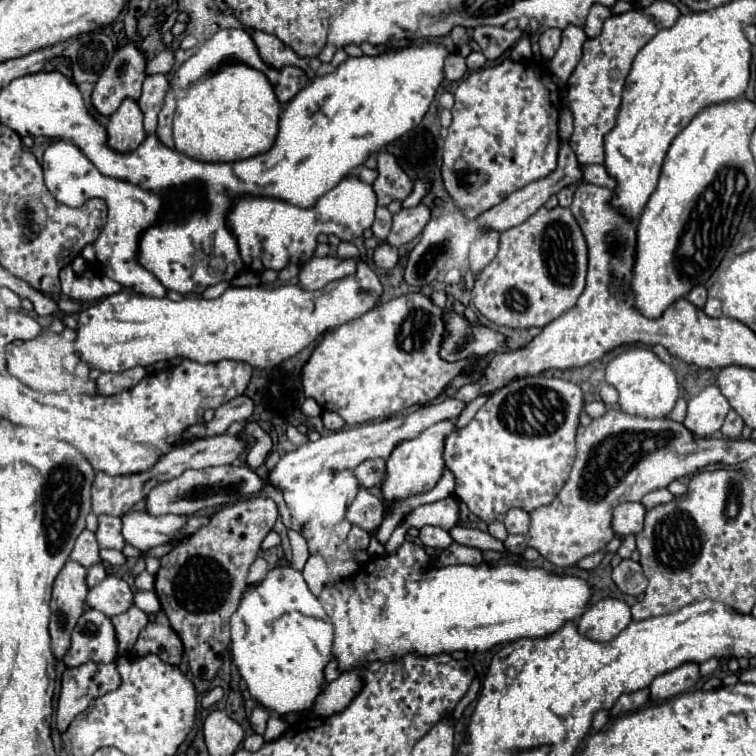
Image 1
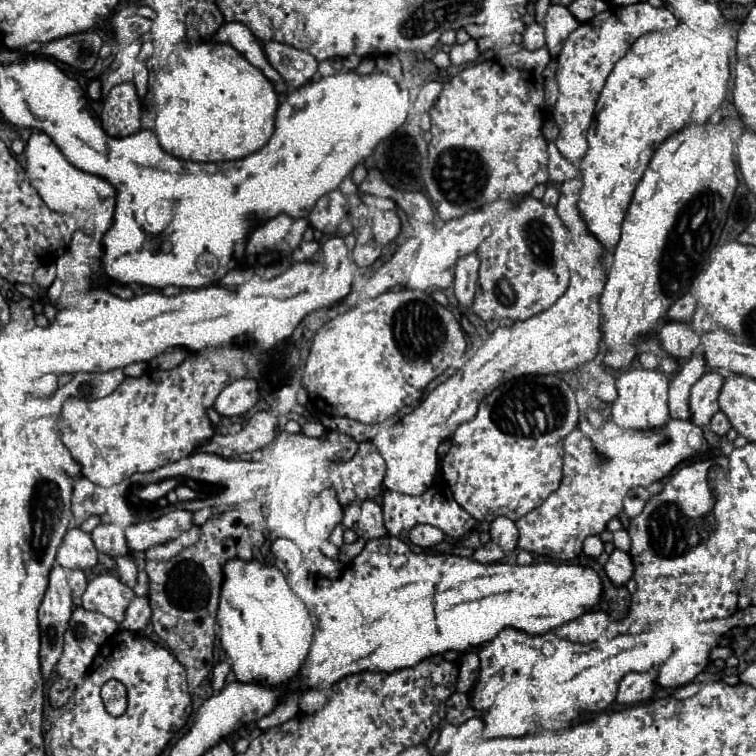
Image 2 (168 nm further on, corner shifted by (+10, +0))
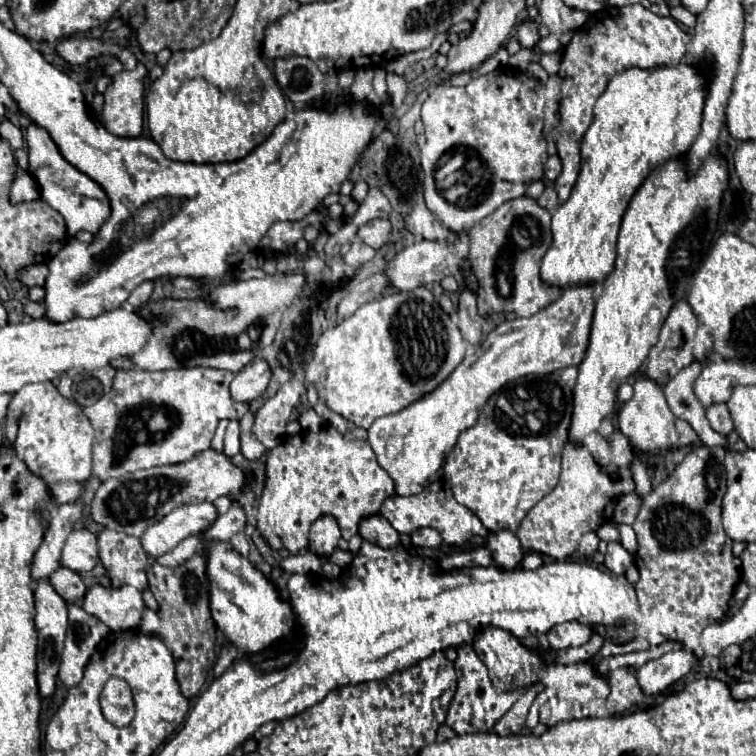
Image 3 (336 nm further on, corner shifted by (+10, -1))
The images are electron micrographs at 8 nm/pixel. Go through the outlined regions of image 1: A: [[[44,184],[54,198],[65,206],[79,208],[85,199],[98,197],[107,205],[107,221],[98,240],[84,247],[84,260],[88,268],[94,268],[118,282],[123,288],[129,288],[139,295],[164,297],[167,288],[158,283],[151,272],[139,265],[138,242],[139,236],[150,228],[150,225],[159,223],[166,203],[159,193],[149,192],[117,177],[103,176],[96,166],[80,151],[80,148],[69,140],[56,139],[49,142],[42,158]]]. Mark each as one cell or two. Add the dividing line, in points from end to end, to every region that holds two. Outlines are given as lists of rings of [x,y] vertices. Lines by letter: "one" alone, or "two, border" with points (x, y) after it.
A: one

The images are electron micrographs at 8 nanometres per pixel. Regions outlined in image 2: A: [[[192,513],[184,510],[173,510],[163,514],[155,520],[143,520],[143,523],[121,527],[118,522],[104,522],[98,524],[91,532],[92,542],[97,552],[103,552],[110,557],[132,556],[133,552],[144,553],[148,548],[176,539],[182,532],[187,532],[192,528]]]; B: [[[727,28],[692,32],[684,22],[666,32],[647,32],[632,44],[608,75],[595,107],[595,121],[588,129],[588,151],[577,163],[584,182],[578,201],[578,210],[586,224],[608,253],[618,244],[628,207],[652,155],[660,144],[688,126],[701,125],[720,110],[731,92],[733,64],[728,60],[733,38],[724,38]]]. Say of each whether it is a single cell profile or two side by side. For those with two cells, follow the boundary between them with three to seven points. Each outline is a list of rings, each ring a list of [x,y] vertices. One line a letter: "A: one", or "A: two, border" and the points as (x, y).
A: two, border (124, 528), (126, 545), (132, 553)
B: one

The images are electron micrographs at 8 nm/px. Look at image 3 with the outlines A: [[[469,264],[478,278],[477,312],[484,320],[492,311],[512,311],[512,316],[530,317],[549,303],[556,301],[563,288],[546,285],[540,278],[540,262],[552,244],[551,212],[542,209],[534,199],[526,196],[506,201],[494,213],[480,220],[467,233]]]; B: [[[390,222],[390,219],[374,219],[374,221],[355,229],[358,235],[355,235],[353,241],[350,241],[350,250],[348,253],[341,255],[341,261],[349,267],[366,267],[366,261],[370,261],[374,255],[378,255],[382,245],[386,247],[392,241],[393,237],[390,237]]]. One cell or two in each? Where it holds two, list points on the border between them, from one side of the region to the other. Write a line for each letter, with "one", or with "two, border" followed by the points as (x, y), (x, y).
A: one
B: two, border (355, 238), (367, 244), (379, 251)

